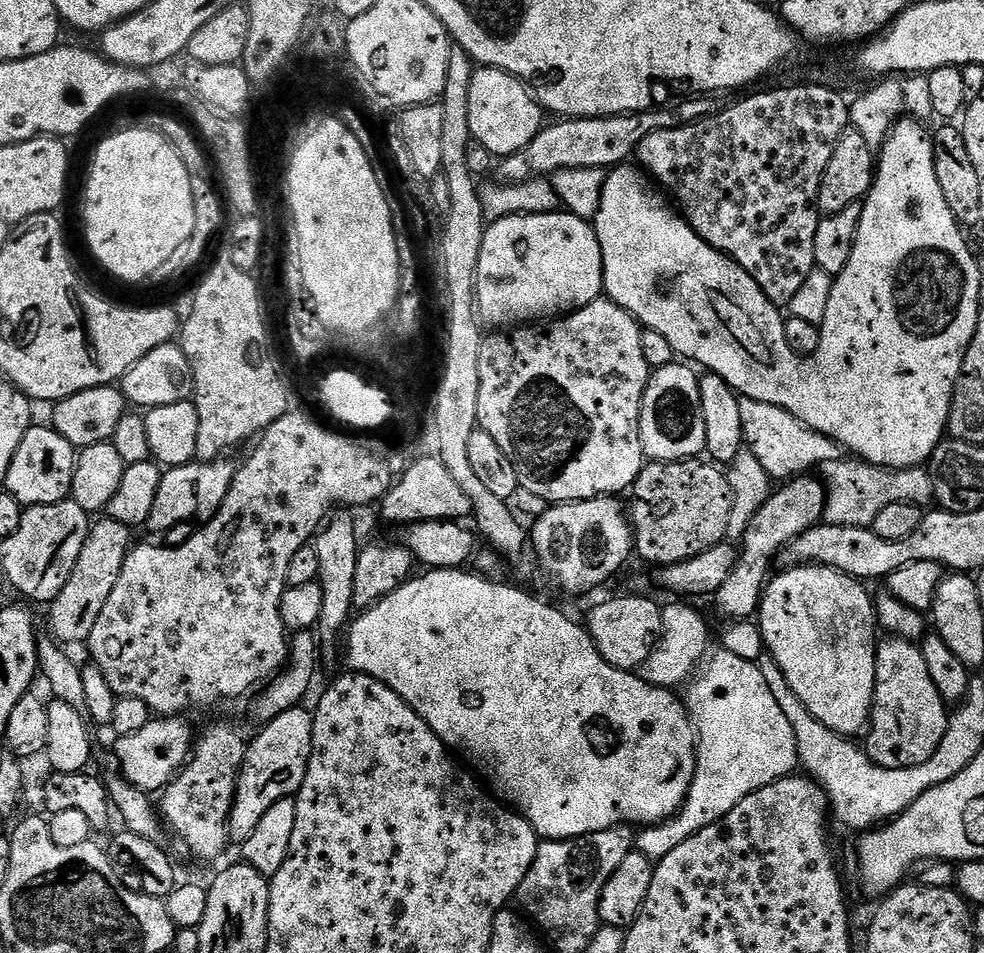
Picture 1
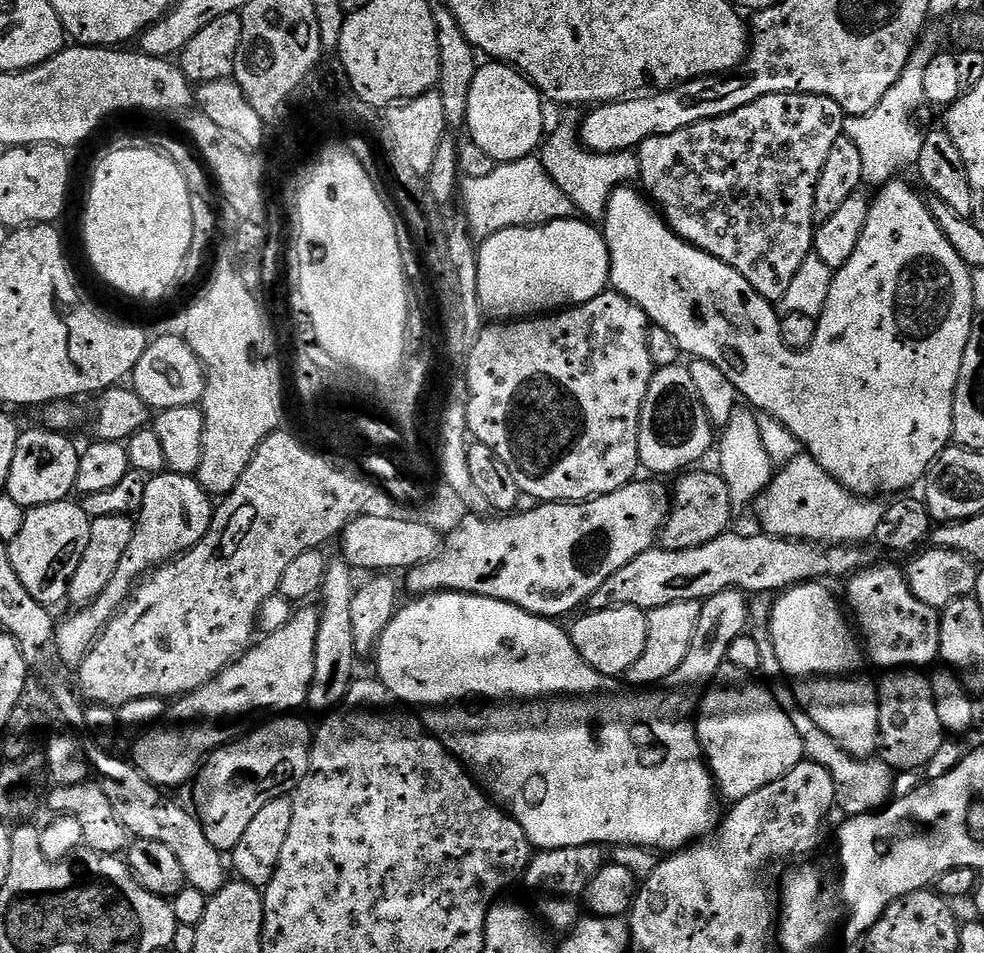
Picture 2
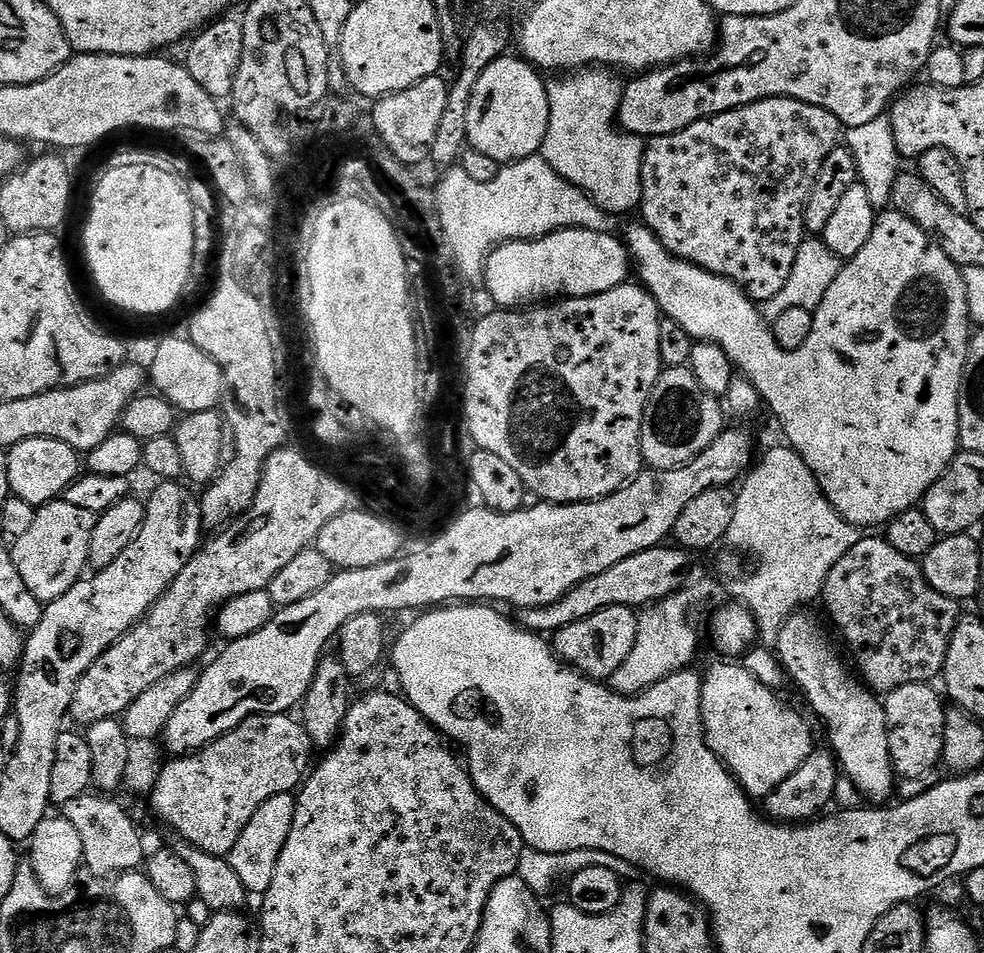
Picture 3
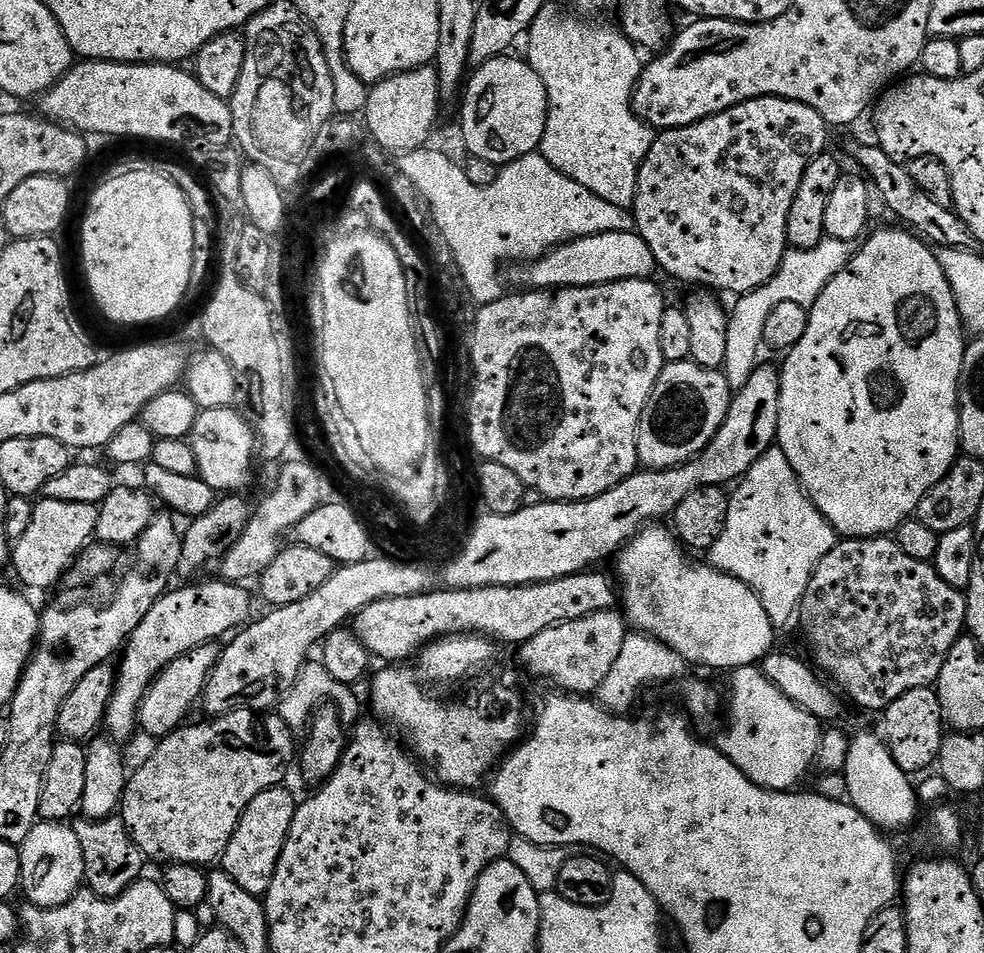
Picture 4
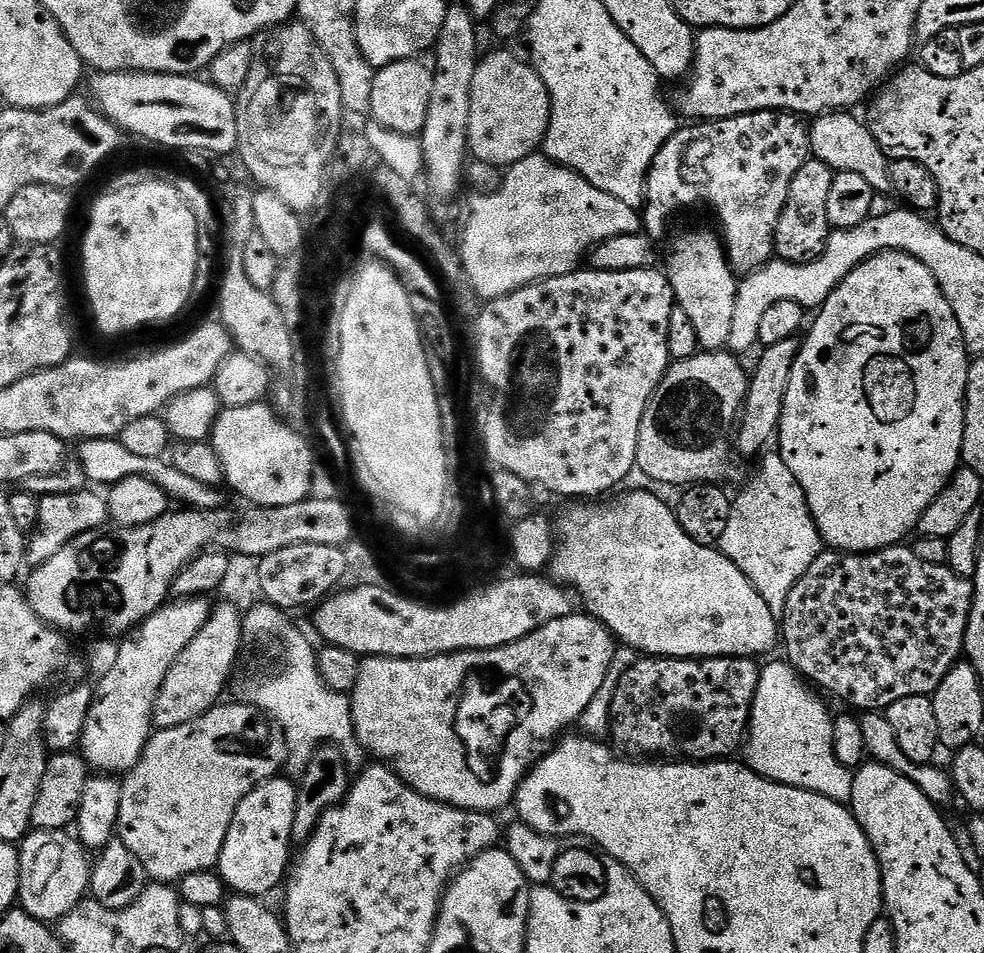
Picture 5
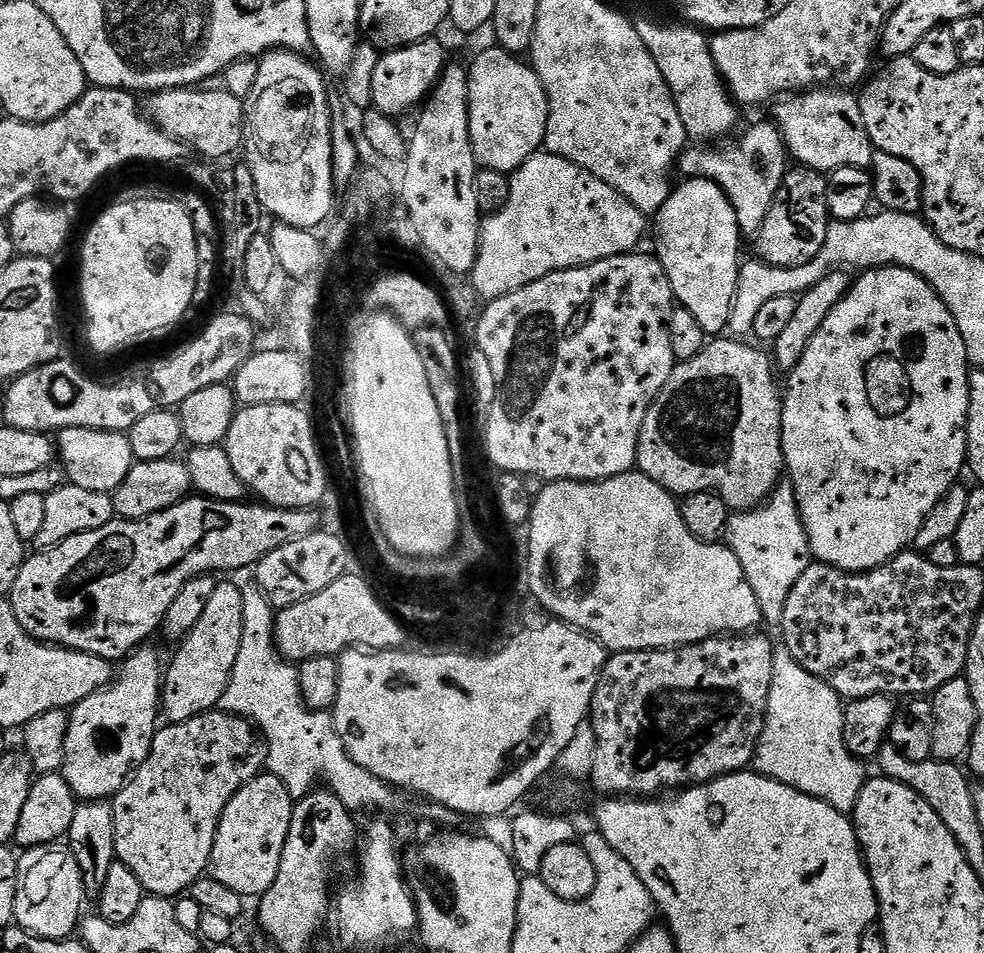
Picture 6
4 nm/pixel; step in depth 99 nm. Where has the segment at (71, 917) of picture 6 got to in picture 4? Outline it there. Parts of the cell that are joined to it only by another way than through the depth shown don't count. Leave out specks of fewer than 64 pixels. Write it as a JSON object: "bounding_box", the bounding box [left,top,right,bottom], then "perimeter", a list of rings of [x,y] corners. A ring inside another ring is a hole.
{"bounding_box":[19,820,84,908],"perimeter":[[[59,820],[37,822],[26,834],[26,842],[19,845],[20,854],[20,888],[24,892],[24,900],[39,908],[57,908],[76,893],[84,884],[84,863],[82,862],[82,846],[78,842],[78,834],[71,823]]]}

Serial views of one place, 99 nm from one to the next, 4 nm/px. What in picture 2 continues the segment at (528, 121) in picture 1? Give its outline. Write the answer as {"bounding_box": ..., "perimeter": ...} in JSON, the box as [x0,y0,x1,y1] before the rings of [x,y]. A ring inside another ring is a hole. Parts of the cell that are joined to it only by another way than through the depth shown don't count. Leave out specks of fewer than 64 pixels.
{"bounding_box":[466,62,546,164],"perimeter":[[[484,62],[477,67],[474,74],[474,86],[470,86],[470,102],[468,103],[468,122],[466,125],[466,132],[469,132],[471,143],[482,146],[482,150],[486,150],[486,154],[490,154],[490,158],[494,158],[497,164],[509,164],[515,160],[524,160],[527,156],[533,155],[541,147],[542,141],[546,136],[546,128],[544,132],[544,107],[545,101],[540,95],[540,91],[532,85],[531,80],[524,75],[523,72],[512,67],[511,64],[503,62]]]}

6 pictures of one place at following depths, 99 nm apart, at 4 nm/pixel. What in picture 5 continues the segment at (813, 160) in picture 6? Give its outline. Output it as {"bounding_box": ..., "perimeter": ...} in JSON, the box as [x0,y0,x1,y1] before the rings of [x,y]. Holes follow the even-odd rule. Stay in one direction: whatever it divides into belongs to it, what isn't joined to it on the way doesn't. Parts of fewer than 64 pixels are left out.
{"bounding_box":[808,110,892,194],"perimeter":[[[841,110],[815,117],[808,130],[808,146],[811,155],[815,159],[826,162],[826,166],[830,166],[833,173],[862,174],[862,178],[866,178],[866,182],[870,182],[870,186],[878,194],[891,193],[890,170],[892,165],[888,153],[880,147],[880,143],[874,138],[867,123],[861,117],[859,120],[858,117],[852,115],[856,114]]]}

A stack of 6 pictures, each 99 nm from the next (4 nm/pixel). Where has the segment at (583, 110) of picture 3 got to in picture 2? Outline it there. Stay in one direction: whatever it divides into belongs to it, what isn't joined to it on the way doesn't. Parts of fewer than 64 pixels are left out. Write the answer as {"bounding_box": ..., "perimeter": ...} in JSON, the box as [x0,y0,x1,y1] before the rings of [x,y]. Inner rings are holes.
{"bounding_box":[538,127,640,222],"perimeter":[[[575,127],[556,128],[553,132],[551,129],[550,135],[539,149],[538,158],[546,174],[550,174],[550,178],[554,178],[558,186],[562,186],[562,194],[570,198],[573,209],[588,222],[603,221],[608,209],[608,200],[614,190],[631,185],[640,175],[640,157],[635,151],[599,156],[597,152],[588,151],[580,143]]]}

